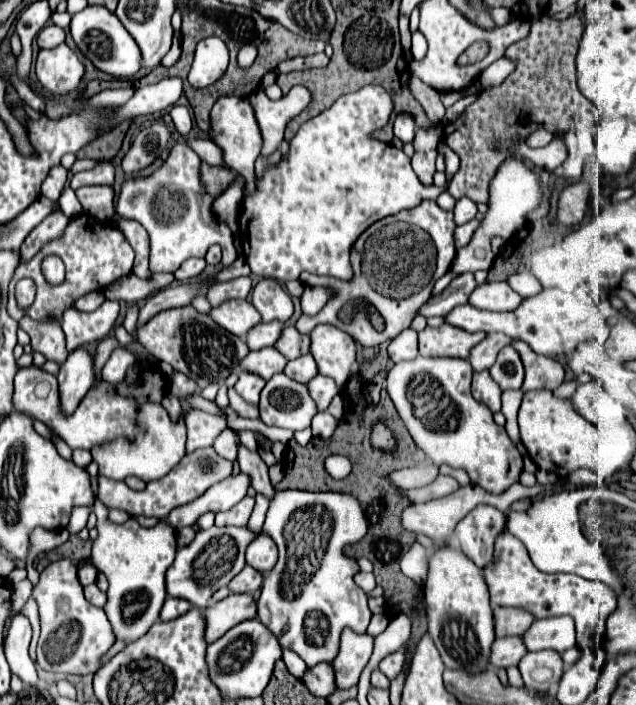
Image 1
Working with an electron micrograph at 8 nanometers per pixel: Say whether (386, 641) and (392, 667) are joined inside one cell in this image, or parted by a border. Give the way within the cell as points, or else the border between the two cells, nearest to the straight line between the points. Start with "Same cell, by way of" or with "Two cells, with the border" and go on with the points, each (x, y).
Two cells, with the border (379, 664), (379, 662), (383, 658), (385, 658), (385, 656), (388, 656), (393, 652), (405, 649)

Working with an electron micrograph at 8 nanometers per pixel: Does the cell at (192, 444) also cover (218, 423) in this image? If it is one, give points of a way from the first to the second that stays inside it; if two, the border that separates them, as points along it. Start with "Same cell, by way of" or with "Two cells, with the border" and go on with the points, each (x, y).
Same cell, by way of (204, 432)

